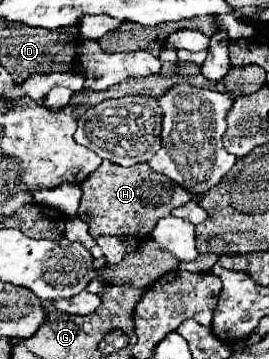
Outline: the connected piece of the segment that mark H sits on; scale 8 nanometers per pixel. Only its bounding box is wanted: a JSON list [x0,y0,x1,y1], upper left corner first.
[79,161,193,239]

